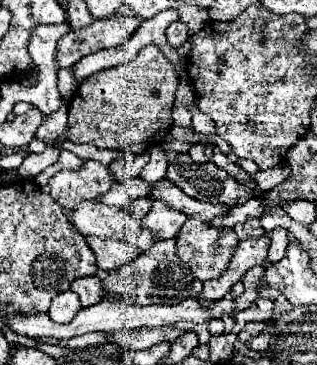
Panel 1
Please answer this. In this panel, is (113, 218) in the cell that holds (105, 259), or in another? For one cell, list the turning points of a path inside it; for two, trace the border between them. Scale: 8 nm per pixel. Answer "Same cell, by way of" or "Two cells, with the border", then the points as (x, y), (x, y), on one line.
Two cells, with the border (85, 236), (96, 236), (103, 237), (104, 239), (120, 240), (126, 242), (127, 244), (134, 245), (134, 247), (137, 247), (140, 251), (143, 252)

